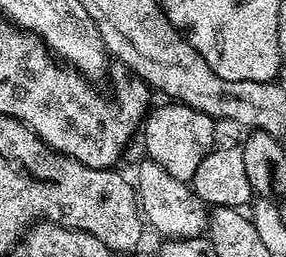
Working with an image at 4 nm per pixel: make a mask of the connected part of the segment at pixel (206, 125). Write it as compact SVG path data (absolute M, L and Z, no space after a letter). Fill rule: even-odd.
M166 103L155 113L152 111L142 125L141 136L143 132L143 144L147 147L146 155L159 163L173 178L190 182L197 174L197 166L201 166L203 159L211 153L212 148L216 147L217 124L214 119L189 105Z

